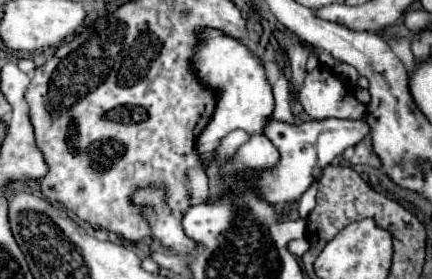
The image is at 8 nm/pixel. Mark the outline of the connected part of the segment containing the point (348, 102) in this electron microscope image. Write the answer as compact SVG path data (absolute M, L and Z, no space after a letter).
M320 65L306 73L302 87L298 89L300 103L310 119L362 119L366 105L362 105L354 93L334 75L328 67Z

